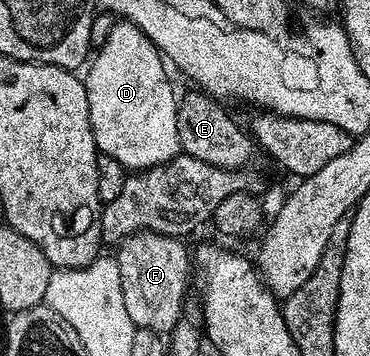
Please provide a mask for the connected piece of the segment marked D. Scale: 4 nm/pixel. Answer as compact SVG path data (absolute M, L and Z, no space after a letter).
M114 21L103 39L101 51L98 54L96 51L88 63L89 75L83 78L98 151L115 156L129 172L146 170L171 160L182 153L182 148L177 131L179 98L176 93L173 95L173 86L165 71L166 59L133 22Z

